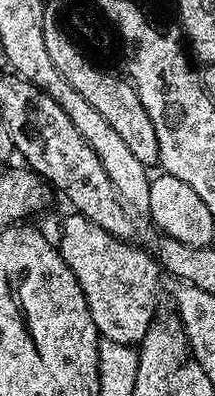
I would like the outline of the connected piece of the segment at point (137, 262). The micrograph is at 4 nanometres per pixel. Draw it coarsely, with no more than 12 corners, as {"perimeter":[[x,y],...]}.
{"perimeter":[[70,214],[56,247],[99,337],[141,345],[153,255]]}

